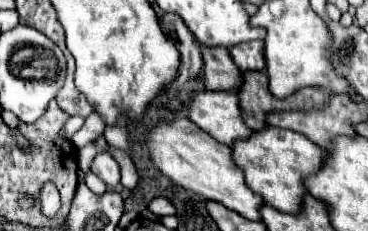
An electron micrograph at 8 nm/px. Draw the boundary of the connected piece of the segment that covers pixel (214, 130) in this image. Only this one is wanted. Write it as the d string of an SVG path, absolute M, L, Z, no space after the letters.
M205 91L195 95L189 119L223 145L249 139L253 131L243 123L239 99L231 91Z

